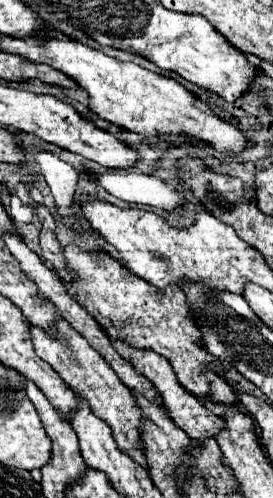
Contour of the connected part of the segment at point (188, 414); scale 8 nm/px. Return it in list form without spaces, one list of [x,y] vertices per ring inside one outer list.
[[[111,340],[111,342],[113,342],[113,346],[115,346],[115,350],[117,350],[123,358],[127,358],[127,360],[135,366],[135,370],[139,370],[139,372],[153,384],[153,388],[155,388],[157,394],[161,396],[161,402],[163,402],[163,406],[167,408],[171,420],[175,420],[175,424],[177,424],[179,428],[183,428],[189,438],[193,438],[193,440],[203,440],[203,438],[215,436],[215,434],[225,426],[219,416],[215,416],[211,410],[207,410],[193,394],[189,394],[189,392],[179,384],[179,380],[175,378],[173,368],[171,368],[171,364],[169,364],[167,358],[159,356],[157,352],[145,350],[145,348],[143,348],[143,350],[141,350],[141,348],[139,348],[139,350],[137,350],[137,348],[131,348],[131,344],[123,344],[121,340]]]

